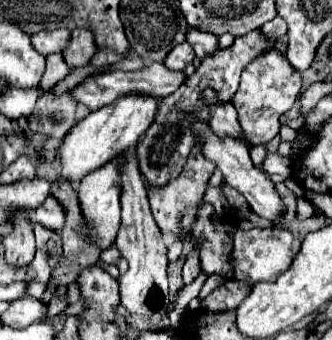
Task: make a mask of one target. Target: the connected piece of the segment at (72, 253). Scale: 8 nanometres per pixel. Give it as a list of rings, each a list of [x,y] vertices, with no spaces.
[[[62,183],[54,187],[52,195],[58,201],[62,201],[66,207],[66,227],[62,229],[62,257],[58,265],[52,269],[52,277],[46,285],[46,293],[40,299],[42,303],[50,301],[56,285],[60,283],[70,285],[78,277],[78,271],[96,263],[100,255],[98,247],[90,247],[90,243],[86,243],[86,227],[82,227],[82,217],[78,213],[78,199],[74,187]]]

